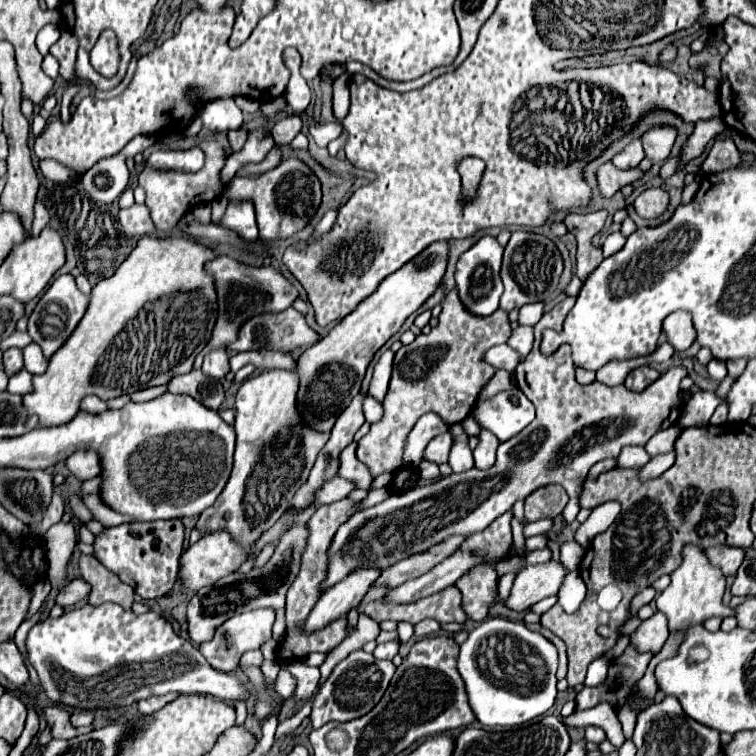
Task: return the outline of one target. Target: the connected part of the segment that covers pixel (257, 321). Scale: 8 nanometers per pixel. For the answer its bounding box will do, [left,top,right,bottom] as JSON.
[228,310,318,352]

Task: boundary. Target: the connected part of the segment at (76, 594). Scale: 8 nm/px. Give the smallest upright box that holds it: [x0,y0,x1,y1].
[56,578,90,608]

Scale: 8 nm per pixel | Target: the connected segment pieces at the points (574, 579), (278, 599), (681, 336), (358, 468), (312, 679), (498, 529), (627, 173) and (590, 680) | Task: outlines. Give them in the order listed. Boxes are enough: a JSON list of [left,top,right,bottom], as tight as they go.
[[557,570,586,612],[188,524,308,644],[664,310,696,350],[340,442,374,490],[282,660,320,702],[462,512,512,562],[598,162,644,196],[584,658,608,686]]

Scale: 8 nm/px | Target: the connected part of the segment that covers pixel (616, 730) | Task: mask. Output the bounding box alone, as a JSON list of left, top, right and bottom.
[562,704,624,750]

